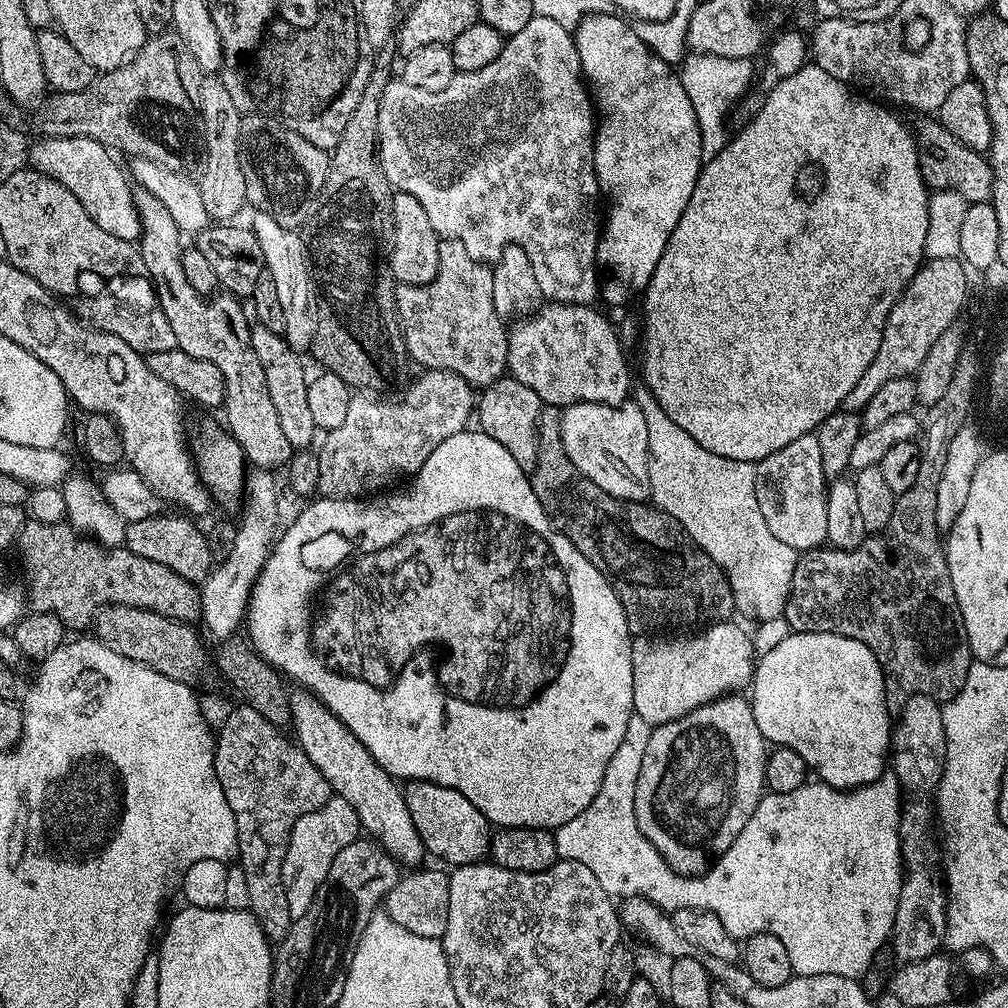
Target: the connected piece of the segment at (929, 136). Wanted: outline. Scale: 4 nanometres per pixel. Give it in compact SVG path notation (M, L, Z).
M924 114L914 124L916 147L920 149L920 173L929 189L941 192L954 190L954 194L962 194L969 204L983 204L992 199L992 166L985 153L970 150L950 130L941 126L939 119Z

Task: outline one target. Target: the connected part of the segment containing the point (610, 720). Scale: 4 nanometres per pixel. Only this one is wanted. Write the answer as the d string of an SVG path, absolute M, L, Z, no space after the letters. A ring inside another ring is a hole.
M465 430L454 434L454 438L446 438L446 442L442 442L442 446L438 446L438 450L434 450L434 454L426 458L426 462L414 473L411 480L412 485L405 492L389 491L387 494L376 494L371 498L354 500L316 498L305 503L303 505L305 508L293 518L292 525L288 529L285 527L279 533L278 539L273 543L272 551L268 554L268 560L264 563L264 568L252 585L246 609L247 643L264 663L283 674L289 681L297 680L300 683L297 685L301 689L317 696L353 732L358 742L362 742L362 746L370 750L374 762L378 762L378 766L382 766L382 770L386 770L386 774L390 774L397 781L425 780L434 782L438 786L458 790L458 794L466 794L466 798L470 798L470 802L474 802L474 806L482 810L488 823L496 828L547 828L549 830L561 828L566 822L570 822L570 818L578 818L578 814L582 814L582 810L586 810L586 806L594 802L602 786L602 778L606 778L606 766L610 766L610 758L614 758L622 738L626 738L628 724L634 715L632 708L634 670L631 664L633 637L628 631L622 602L616 597L616 591L610 586L608 579L581 554L578 546L574 546L574 542L570 542L570 538L561 534L556 525L549 520L548 515L542 510L542 502L538 502L538 494L534 494L529 473L524 472L522 466L518 466L518 462L510 458L510 453L503 446L498 446L498 442L494 442L494 438L490 438L485 432Z

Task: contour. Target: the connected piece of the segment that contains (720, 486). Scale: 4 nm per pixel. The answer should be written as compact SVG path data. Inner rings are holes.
M641 391L640 397L635 397L634 402L642 410L642 418L646 418L646 434L648 435L648 465L650 466L650 490L652 491L650 500L655 507L662 509L666 514L670 514L670 518L674 518L684 527L686 534L690 534L690 538L694 538L694 542L702 550L706 550L706 554L710 554L710 558L714 558L714 562L718 562L718 566L726 574L726 578L732 587L734 594L734 602L736 603L736 612L739 615L749 616L752 620L777 620L779 621L784 615L784 607L786 606L786 598L790 594L790 586L794 578L794 566L798 559L796 549L786 546L786 542L782 542L779 538L774 538L770 526L766 526L766 518L762 518L762 510L758 510L758 498L754 490L754 478L756 477L756 464L747 460L731 460L730 458L722 458L718 454L703 448L698 442L694 442L694 438L690 438L690 434L686 434L686 430L682 430L682 426L678 426L678 422L674 422L670 418L670 414L666 414L666 410L662 410L662 406L658 406L658 402L654 398L654 394L648 391Z

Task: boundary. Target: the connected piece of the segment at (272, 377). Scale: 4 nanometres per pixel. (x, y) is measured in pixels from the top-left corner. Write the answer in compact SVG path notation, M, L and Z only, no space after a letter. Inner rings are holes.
M259 326L252 328L252 345L254 354L258 354L262 374L266 374L266 387L270 390L270 399L274 402L274 411L282 425L282 434L286 434L286 442L290 442L294 450L307 449L312 444L311 440L318 435L318 429L306 399L310 376L309 373L304 373L304 364L300 361L303 360L301 353L290 350L281 333Z

